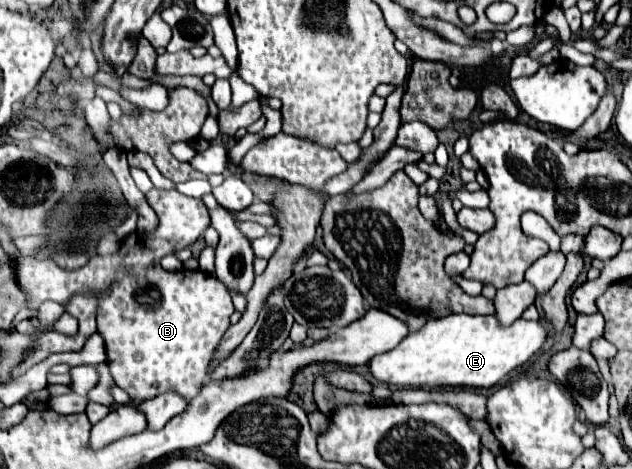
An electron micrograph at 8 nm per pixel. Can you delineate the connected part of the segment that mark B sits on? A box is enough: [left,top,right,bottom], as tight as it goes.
[17,188,235,402]

